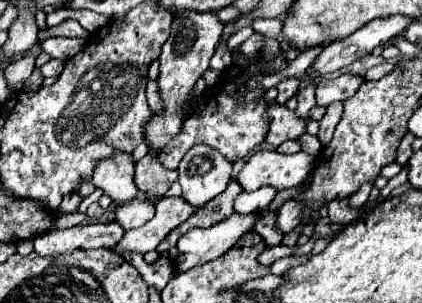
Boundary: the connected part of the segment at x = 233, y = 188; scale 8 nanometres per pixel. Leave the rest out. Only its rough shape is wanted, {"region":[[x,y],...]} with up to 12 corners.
{"region":[[235,179],[211,203],[199,207],[157,247],[177,245],[193,227],[215,225],[235,213],[233,203],[243,189]]}

